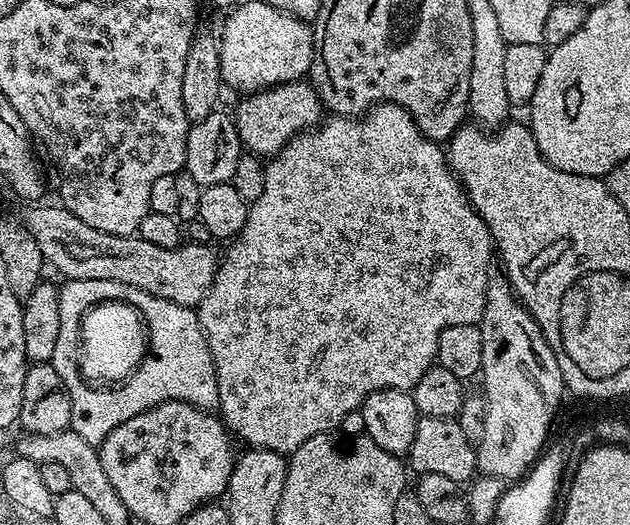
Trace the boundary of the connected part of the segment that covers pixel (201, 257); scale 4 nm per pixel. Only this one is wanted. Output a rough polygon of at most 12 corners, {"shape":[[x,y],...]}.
{"shape":[[64,206],[22,225],[68,280],[199,307],[218,254],[110,236]]}

